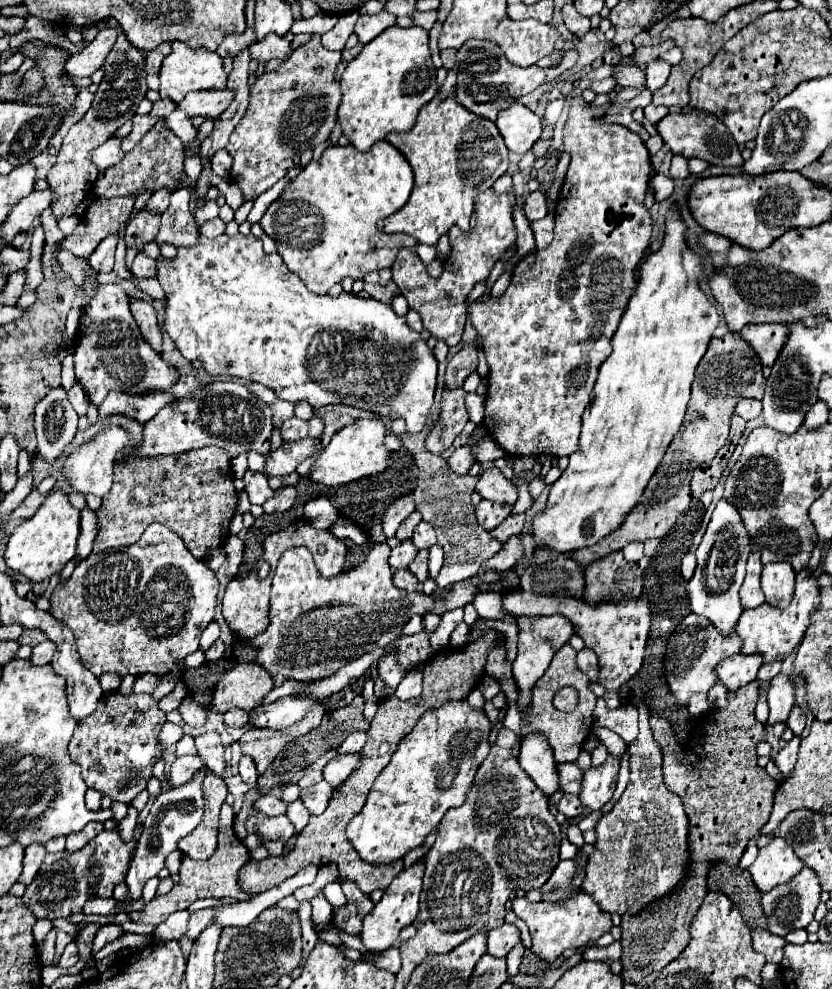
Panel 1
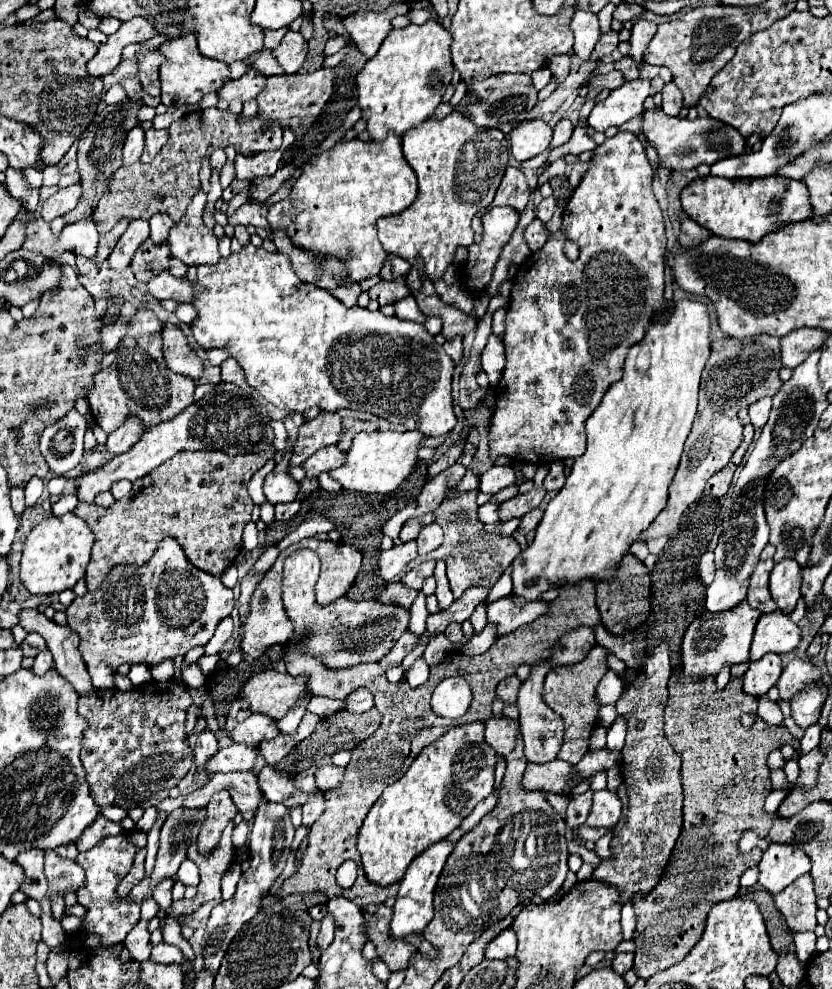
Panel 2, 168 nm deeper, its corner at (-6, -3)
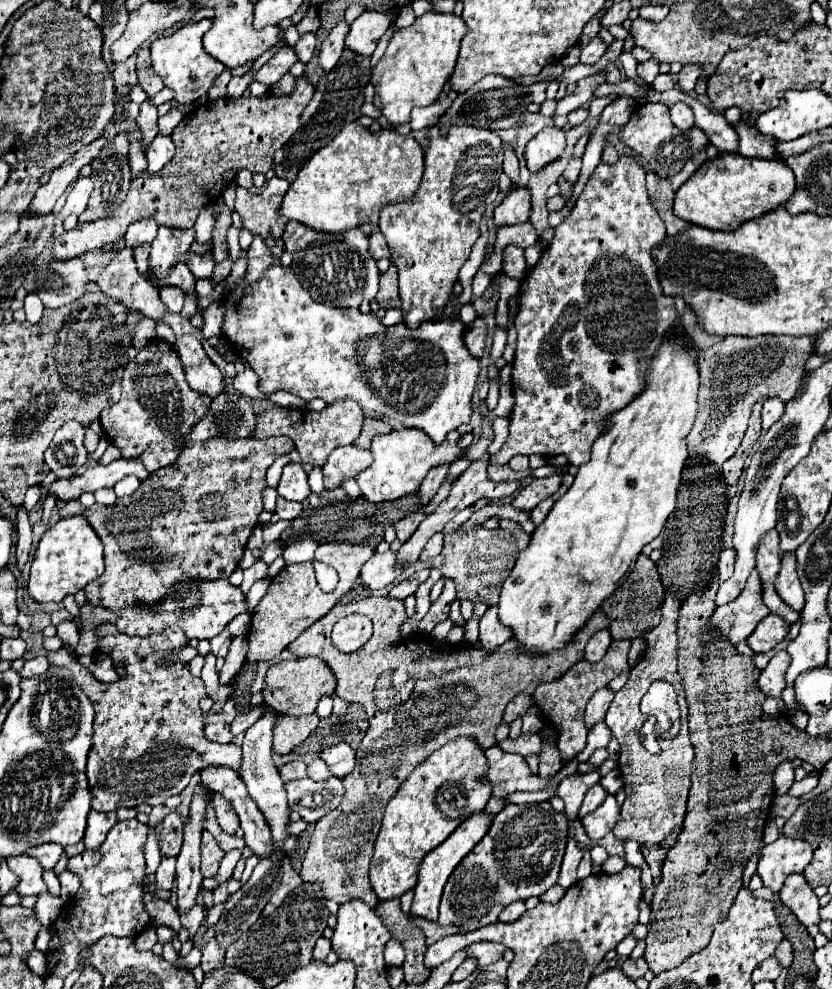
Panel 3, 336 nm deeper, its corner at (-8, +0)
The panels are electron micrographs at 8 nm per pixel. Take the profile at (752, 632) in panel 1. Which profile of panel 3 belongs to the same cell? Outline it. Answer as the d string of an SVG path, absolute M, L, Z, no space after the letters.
M769 613L763 621L759 621L747 643L755 653L767 653L777 643L781 643L787 633L789 633L789 623L783 621L779 615Z

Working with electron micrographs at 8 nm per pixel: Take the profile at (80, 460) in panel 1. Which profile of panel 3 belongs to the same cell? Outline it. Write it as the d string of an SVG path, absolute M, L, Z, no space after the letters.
M125 477L125 479L117 481L113 489L115 489L117 497L125 497L125 495L135 493L135 489L139 489L139 485L141 485L141 481L137 477Z

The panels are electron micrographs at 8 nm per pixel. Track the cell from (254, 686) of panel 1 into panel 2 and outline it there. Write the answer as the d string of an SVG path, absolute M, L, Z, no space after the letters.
M261 670L253 674L239 690L237 702L243 710L261 712L275 720L283 718L297 698L305 692L303 676L289 676L277 670Z

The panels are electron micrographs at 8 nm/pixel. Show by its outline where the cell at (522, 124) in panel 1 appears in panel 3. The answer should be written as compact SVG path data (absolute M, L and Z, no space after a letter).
M545 127L539 131L525 149L527 167L531 173L539 173L549 163L557 161L565 151L565 131L557 127Z

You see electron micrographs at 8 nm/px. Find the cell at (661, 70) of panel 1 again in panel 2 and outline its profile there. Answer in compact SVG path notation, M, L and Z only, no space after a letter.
M667 82L661 90L661 96L663 96L663 106L661 106L663 112L669 116L677 116L681 110L681 104L683 104L681 90L673 82Z

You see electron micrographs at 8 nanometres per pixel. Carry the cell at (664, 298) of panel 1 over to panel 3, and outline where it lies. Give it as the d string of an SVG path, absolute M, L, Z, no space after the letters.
M665 341L653 357L645 391L635 397L627 409L617 411L609 419L611 427L593 443L589 463L579 467L569 491L533 531L531 543L519 553L513 571L503 583L497 603L499 621L513 629L519 653L547 655L563 649L573 635L583 629L601 603L615 593L623 577L635 567L643 545L651 543L663 531L665 521L677 507L677 487L687 459L687 435L697 413L697 389L699 371L695 351Z

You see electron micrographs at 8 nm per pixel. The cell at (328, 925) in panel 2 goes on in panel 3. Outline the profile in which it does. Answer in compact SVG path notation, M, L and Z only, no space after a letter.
M321 937L321 939L317 941L315 949L313 949L313 957L315 957L315 961L323 961L323 959L329 955L329 951L331 951L331 941L325 939L325 937Z

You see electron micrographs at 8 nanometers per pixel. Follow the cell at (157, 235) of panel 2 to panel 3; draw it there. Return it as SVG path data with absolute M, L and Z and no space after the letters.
M159 227L159 235L151 243L151 279L155 285L161 285L161 279L167 277L171 271L171 265L177 265L177 261L187 263L189 245L195 239L194 229L171 229L171 227Z

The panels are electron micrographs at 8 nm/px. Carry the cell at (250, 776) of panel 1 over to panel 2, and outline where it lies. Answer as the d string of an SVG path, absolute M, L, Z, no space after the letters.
M265 766L257 774L257 778L259 778L259 788L269 802L279 802L279 804L287 804L287 806L307 802L309 794L297 790L287 774L275 772L271 766Z

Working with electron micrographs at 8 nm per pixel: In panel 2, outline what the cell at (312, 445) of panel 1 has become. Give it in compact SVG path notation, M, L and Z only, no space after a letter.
M325 446L319 448L313 456L309 456L309 460L305 460L305 464L301 466L305 468L305 474L309 478L317 478L321 472L329 472L343 464L345 464L345 452L341 452L337 446Z

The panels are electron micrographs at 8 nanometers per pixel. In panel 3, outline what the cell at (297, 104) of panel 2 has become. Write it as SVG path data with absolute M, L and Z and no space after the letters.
M287 73L279 83L275 83L275 85L271 87L273 93L281 93L281 95L291 95L293 89L295 89L295 77L289 75L289 73Z

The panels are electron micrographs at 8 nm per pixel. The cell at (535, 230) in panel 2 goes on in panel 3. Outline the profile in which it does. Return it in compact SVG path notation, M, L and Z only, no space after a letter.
M521 223L521 225L505 225L497 231L497 249L501 251L507 245L517 245L517 247L531 247L537 243L537 233L533 229L533 225Z

